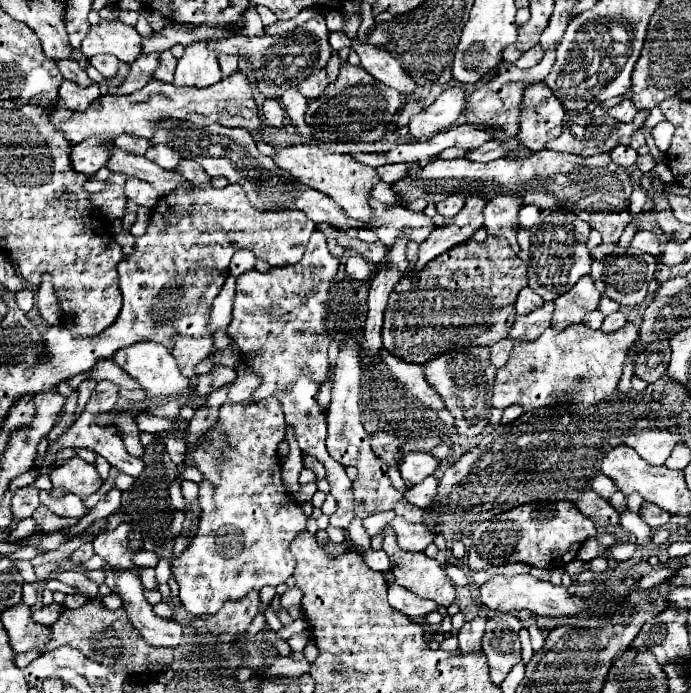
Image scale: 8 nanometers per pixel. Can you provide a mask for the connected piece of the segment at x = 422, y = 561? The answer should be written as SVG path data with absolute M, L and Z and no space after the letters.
M392 526L384 528L384 552L390 556L392 574L396 580L404 580L406 588L420 598L434 600L438 606L450 606L454 602L454 586L438 560L428 558L424 552L406 552L398 546Z

